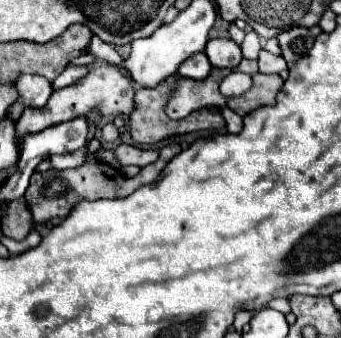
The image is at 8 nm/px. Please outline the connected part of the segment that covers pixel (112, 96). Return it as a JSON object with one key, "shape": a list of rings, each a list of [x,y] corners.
{"shape":[[[94,61],[88,65],[88,73],[78,81],[72,83],[64,89],[58,89],[50,95],[48,103],[42,109],[24,109],[22,117],[16,121],[16,131],[18,137],[26,135],[26,133],[38,133],[54,123],[62,123],[62,121],[70,121],[76,117],[84,117],[92,111],[96,111],[98,115],[130,115],[134,109],[134,81],[130,81],[130,73],[126,73],[126,69],[112,65],[112,63],[104,63],[104,61]]]}

